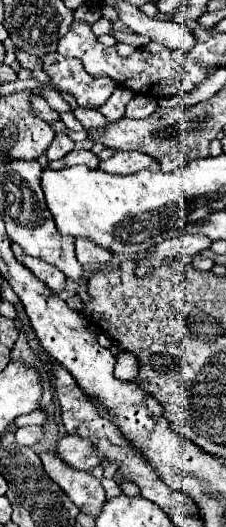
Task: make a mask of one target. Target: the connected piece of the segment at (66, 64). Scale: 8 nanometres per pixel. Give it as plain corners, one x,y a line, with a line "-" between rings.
47,54
43,58
45,72
51,82
77,98
83,108
99,108
113,94
117,84
111,78
93,78
85,72
83,62
77,58
65,58
59,54

